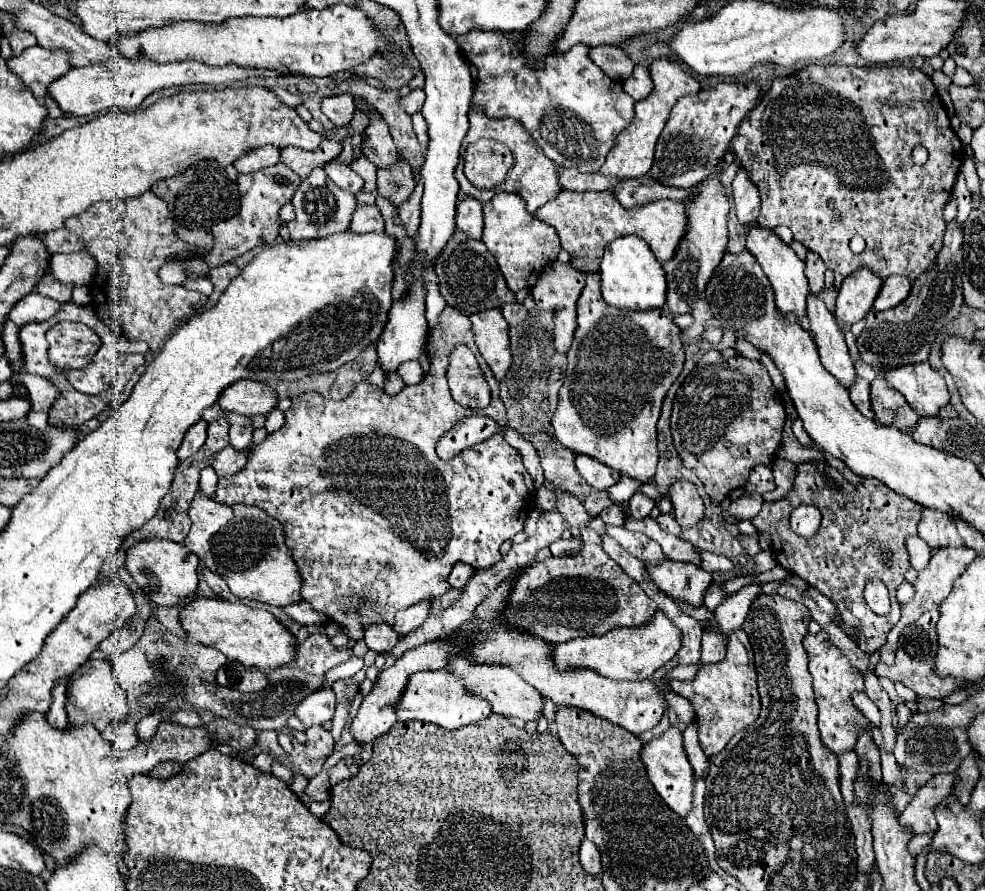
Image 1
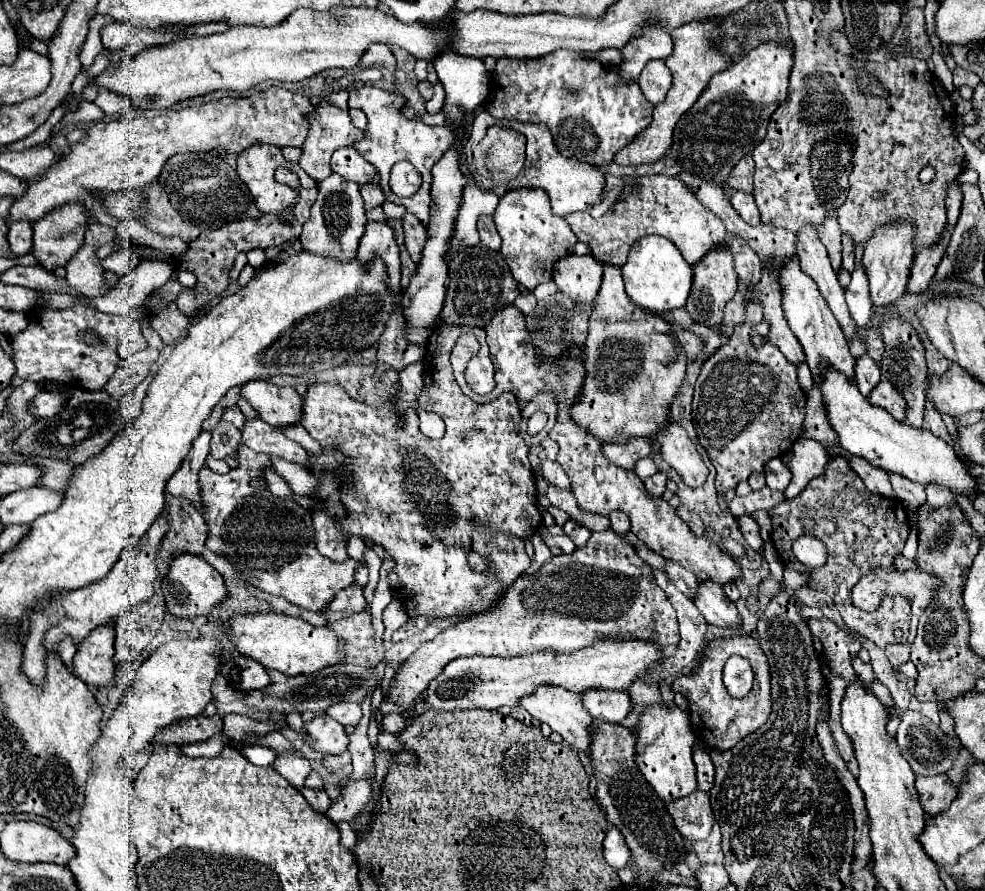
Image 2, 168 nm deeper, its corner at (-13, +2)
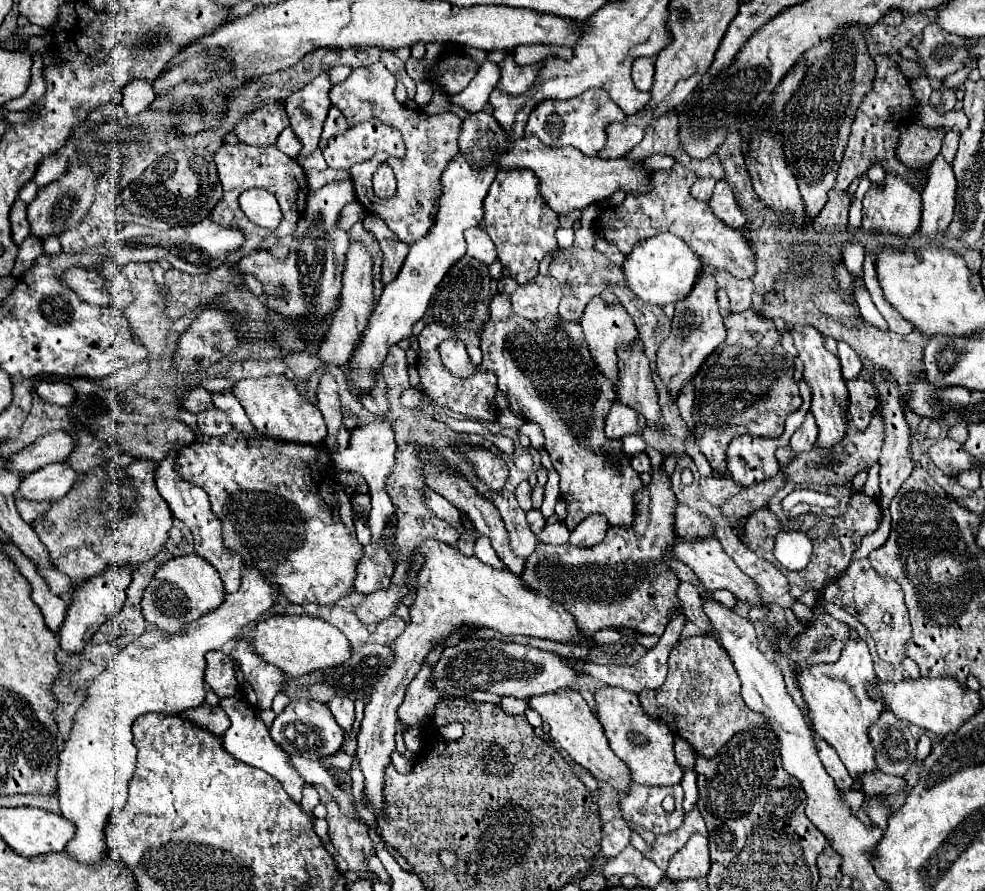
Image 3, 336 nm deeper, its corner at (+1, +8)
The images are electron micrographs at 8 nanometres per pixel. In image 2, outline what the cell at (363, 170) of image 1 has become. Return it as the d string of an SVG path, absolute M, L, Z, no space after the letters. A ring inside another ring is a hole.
M364 184L360 192L362 192L362 198L364 198L364 208L366 208L366 214L368 214L374 206L384 204L384 194L382 194L382 188L380 188L380 186Z

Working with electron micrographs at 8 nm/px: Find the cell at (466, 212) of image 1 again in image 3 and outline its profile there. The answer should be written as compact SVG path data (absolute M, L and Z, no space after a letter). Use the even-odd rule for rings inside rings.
M480 226L466 230L464 238L468 244L468 254L472 258L478 258L484 264L492 264L496 260L496 246Z

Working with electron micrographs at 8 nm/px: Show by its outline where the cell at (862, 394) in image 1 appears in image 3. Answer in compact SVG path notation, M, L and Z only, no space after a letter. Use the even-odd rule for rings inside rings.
M838 342L838 358L842 364L844 380L848 382L852 378L858 378L858 374L862 372L862 362L860 362L858 354L846 342Z

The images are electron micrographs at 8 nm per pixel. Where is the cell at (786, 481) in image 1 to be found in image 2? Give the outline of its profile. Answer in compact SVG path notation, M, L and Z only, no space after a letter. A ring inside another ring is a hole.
M800 438L792 450L790 458L792 482L784 490L784 496L786 498L798 496L812 478L824 474L826 462L828 462L828 450L818 440Z

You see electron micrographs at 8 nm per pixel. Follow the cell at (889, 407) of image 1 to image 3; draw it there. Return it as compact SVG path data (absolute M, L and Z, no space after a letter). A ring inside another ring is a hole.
M856 378L852 382L846 382L848 386L848 412L852 416L852 424L858 430L864 430L870 424L870 418L878 406L878 394L872 382L864 378Z

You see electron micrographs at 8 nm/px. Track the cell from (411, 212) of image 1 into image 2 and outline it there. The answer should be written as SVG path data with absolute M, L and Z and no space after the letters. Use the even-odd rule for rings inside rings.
M412 214L402 216L402 228L404 228L404 246L408 254L414 264L420 264L422 248L426 246L426 230Z

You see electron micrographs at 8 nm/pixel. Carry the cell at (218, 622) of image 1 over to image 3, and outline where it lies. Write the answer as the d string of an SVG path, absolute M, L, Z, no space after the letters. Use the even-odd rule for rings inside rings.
M276 614L260 620L252 630L250 648L256 654L260 654L264 662L278 666L288 678L296 678L328 666L338 666L350 658L350 642L344 638L344 634L336 630L336 626L306 614L304 616Z

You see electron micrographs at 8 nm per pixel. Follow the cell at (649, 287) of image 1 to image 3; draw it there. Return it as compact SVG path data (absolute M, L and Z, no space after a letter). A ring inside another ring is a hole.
M656 234L652 238L640 240L622 264L622 272L628 288L644 302L658 306L666 306L670 302L684 298L692 290L702 268L704 266L696 258L696 254L692 254L688 246L682 242L682 238L674 234Z

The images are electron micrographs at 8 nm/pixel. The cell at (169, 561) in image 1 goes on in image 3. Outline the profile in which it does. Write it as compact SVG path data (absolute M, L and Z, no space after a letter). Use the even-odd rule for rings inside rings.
M186 554L168 560L164 566L160 566L160 570L156 570L152 582L144 590L142 612L144 618L160 630L176 632L180 626L200 618L202 614L208 614L210 610L216 610L222 602L224 586L216 568L198 554Z

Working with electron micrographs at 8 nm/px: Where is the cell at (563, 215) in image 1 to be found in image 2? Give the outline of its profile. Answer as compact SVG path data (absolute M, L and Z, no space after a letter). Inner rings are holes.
M656 174L634 178L634 184L636 186L632 188L632 178L624 178L624 200L616 202L616 206L598 220L594 220L588 212L572 212L564 218L576 232L578 240L590 246L592 256L598 262L622 266L634 242L650 234L672 240L680 248L682 256L690 260L690 264L696 264L714 248L730 246L730 238L722 220L718 220L714 212L700 204L700 200L682 180Z

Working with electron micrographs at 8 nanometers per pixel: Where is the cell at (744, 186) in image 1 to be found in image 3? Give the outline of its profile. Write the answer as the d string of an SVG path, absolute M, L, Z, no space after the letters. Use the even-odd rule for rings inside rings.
M722 180L716 184L714 194L712 194L712 198L710 198L708 204L710 204L710 208L714 210L714 214L716 214L720 220L724 220L730 228L738 228L738 230L744 228L746 218L744 218L742 210L738 208L732 190L730 190Z

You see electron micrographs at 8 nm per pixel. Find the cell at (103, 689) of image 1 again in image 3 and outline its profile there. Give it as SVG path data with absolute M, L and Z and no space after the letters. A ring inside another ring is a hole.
M108 570L108 574L100 576L100 578L92 578L92 582L88 582L88 586L80 586L80 590L76 590L76 594L72 594L72 604L68 606L66 612L66 620L60 628L60 648L68 654L80 654L84 650L84 646L92 640L92 636L96 634L96 630L100 628L100 624L104 624L108 620L110 614L114 614L116 610L120 610L120 606L124 604L124 596L126 596L126 588L130 584L130 570Z

